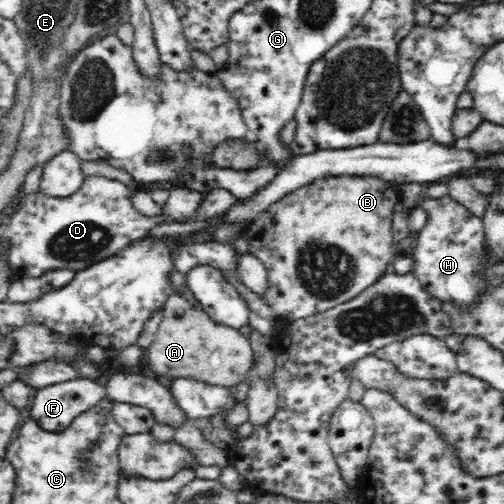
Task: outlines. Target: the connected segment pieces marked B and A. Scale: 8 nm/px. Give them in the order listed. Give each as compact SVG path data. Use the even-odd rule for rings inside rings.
M329 175L298 187L248 223L242 232L248 250L266 267L268 287L262 299L285 321L306 318L348 302L368 290L392 264L392 212L398 202L396 184L368 175Z
M175 291L167 298L163 306L163 318L159 329L155 334L154 340L146 348L148 358L148 368L154 373L155 378L164 381L174 379L194 379L212 386L221 386L232 388L238 382L246 378L246 374L252 370L252 348L250 348L250 339L244 338L239 329L220 324L209 317L200 308L194 307L180 293ZM182 308L184 316L176 316L176 310Z

